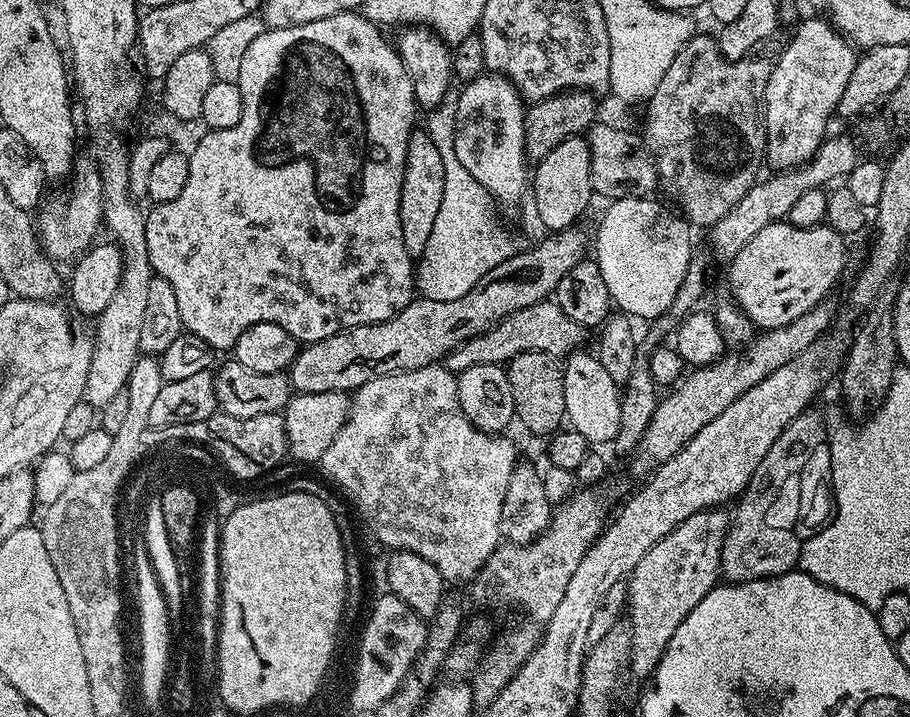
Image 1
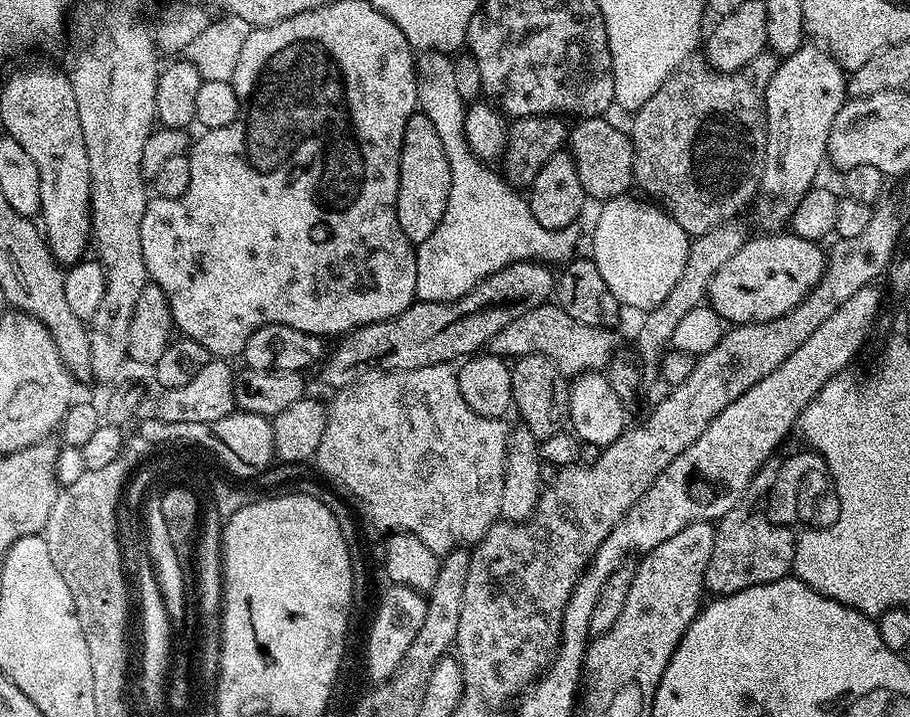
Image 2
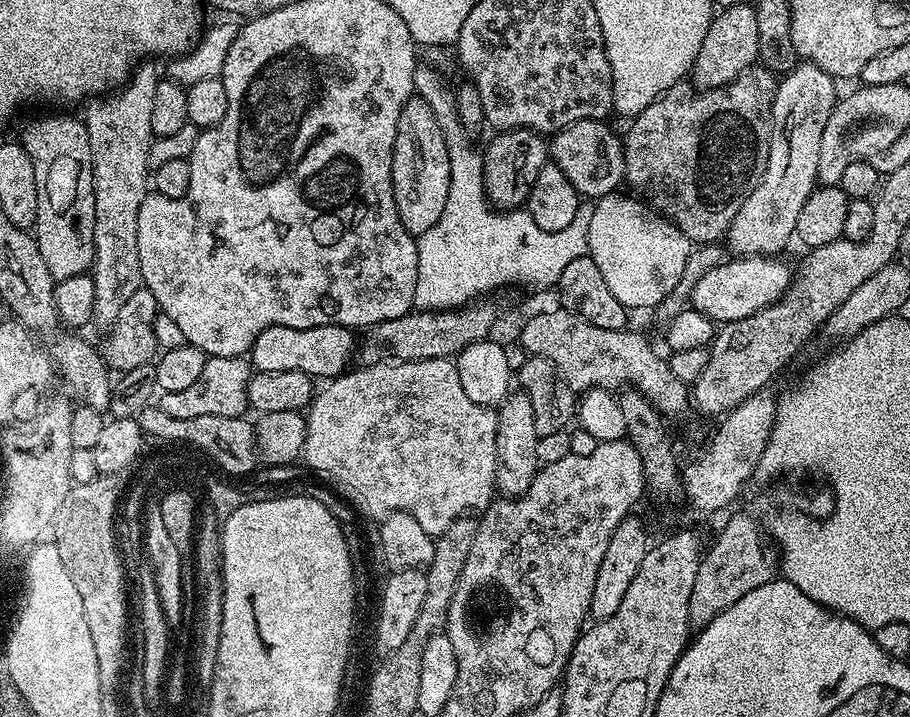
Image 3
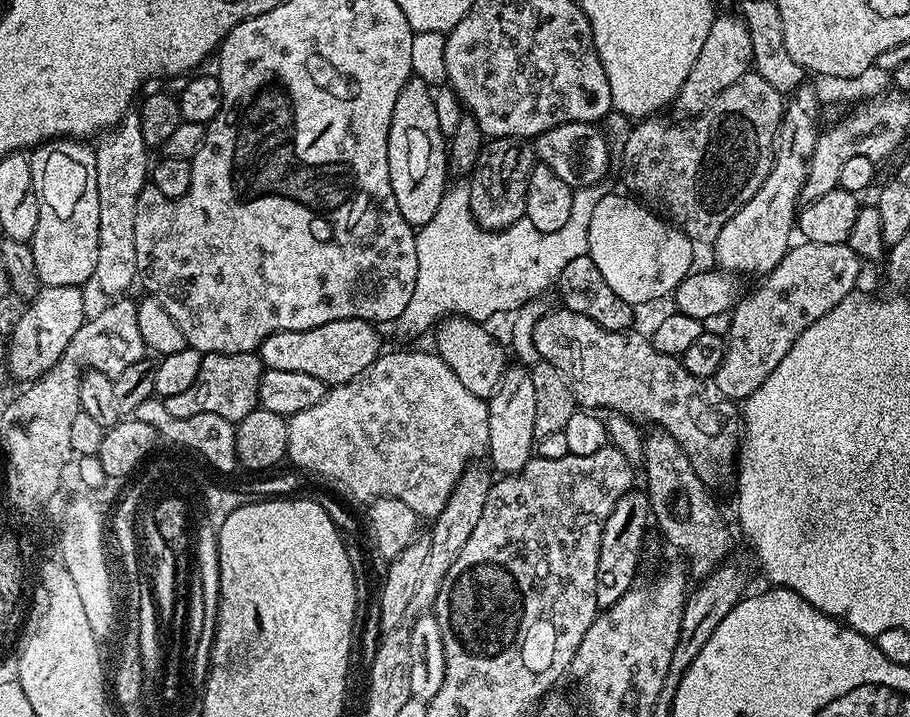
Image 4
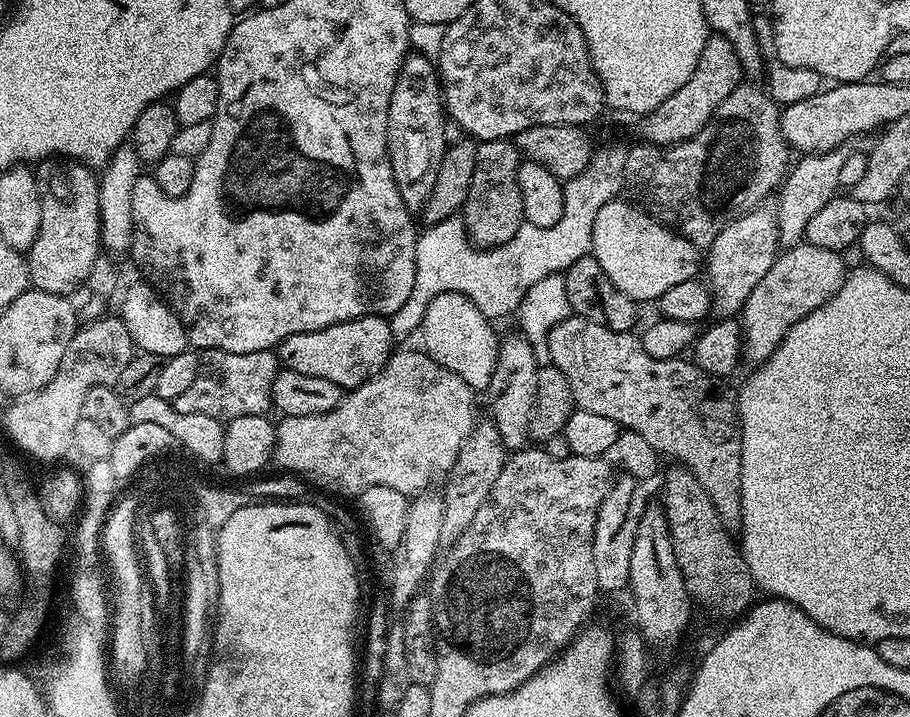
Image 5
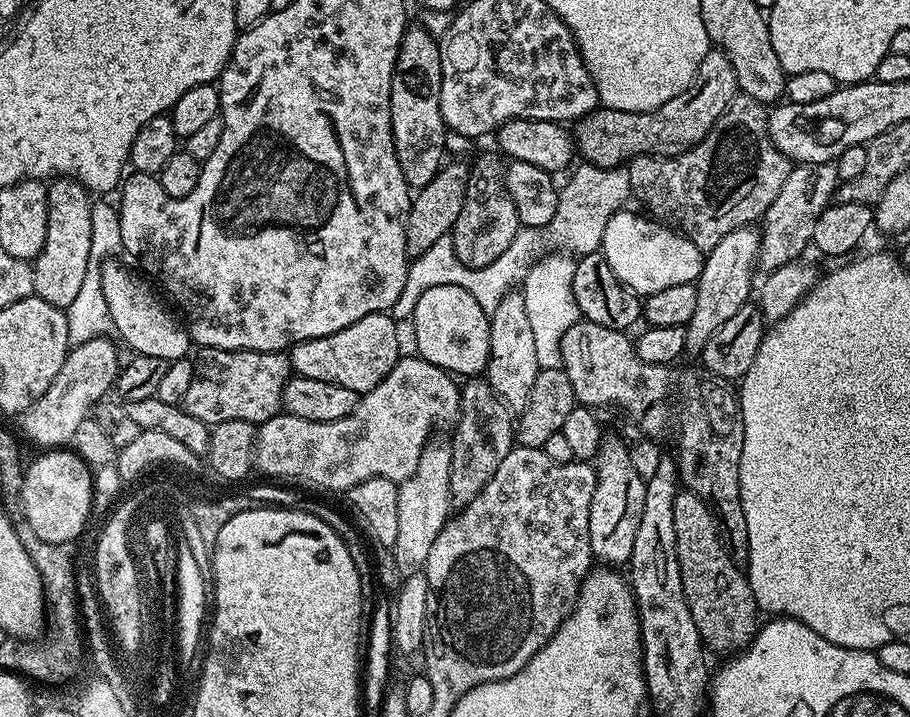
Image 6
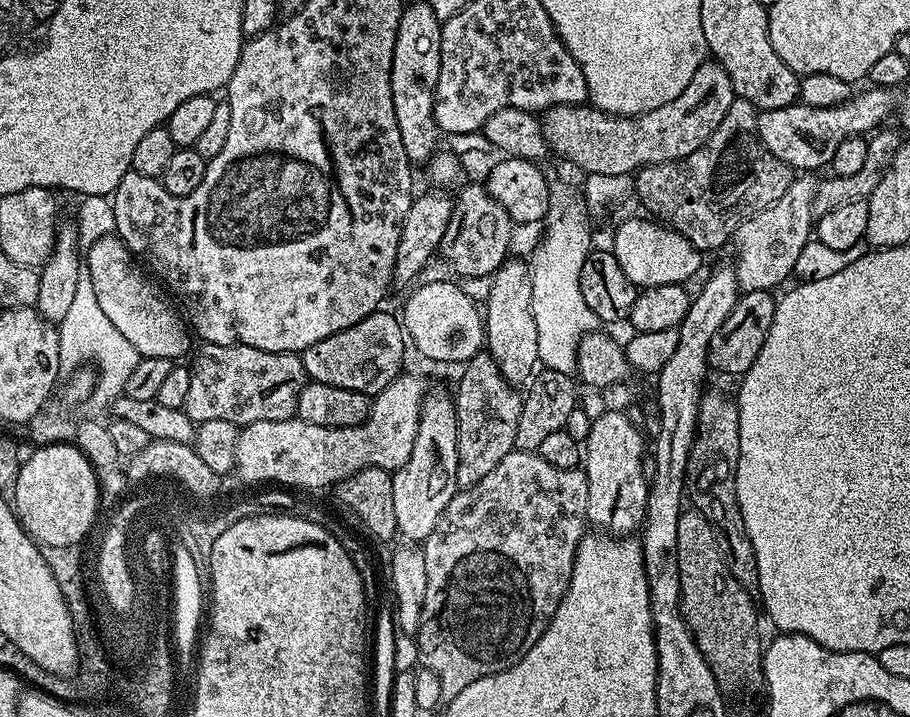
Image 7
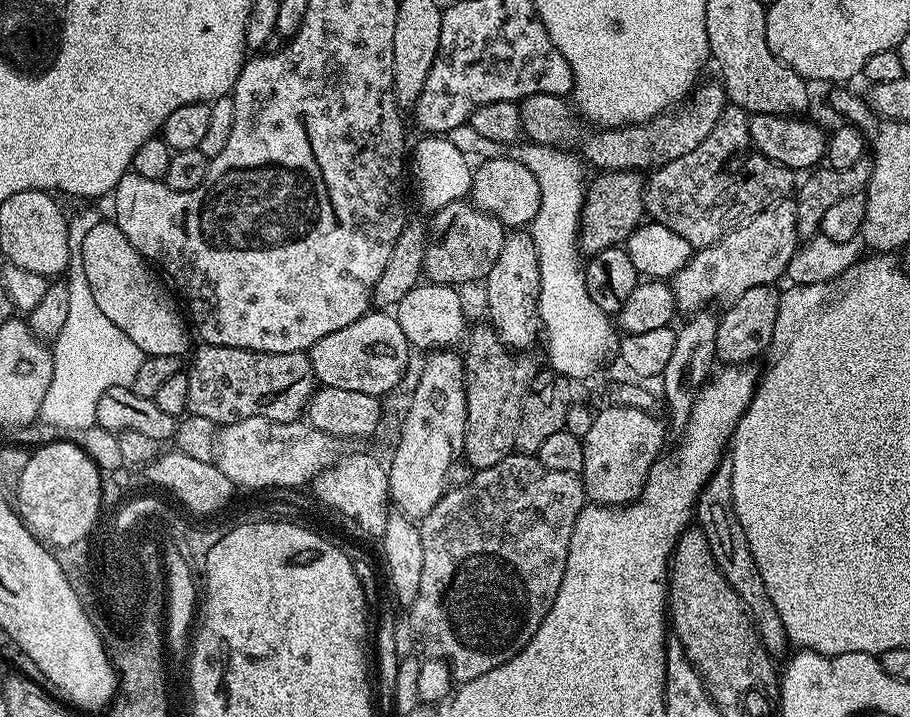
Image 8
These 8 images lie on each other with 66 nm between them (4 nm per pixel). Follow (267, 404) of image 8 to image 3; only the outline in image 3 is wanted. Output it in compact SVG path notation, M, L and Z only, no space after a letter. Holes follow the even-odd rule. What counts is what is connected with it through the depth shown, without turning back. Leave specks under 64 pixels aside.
M210 356L201 376L188 389L160 392L158 407L170 414L170 418L183 420L203 416L244 416L250 408L248 383L253 371L251 363L244 356Z

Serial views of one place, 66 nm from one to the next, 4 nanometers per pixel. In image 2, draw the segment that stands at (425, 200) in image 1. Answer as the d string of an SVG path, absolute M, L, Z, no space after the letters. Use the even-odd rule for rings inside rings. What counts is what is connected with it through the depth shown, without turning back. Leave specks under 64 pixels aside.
M417 110L406 122L406 134L402 134L400 185L396 199L398 226L402 226L402 234L406 234L413 246L419 246L430 238L430 234L434 234L438 222L442 222L442 214L446 214L449 198L450 162L446 162L446 150L442 150L442 141L438 139L438 130L434 130L434 122Z

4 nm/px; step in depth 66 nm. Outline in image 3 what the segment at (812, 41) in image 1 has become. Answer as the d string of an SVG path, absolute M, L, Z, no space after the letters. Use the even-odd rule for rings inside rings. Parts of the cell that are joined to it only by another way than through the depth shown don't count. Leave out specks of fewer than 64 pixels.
M800 62L779 77L774 102L772 103L772 133L770 134L770 154L766 158L766 170L754 186L750 198L742 202L738 214L730 222L726 233L726 241L733 248L736 256L776 256L788 243L793 243L798 214L805 204L806 198L818 187L818 149L822 143L822 130L826 130L826 122L834 110L838 99L837 81L826 70L807 62Z

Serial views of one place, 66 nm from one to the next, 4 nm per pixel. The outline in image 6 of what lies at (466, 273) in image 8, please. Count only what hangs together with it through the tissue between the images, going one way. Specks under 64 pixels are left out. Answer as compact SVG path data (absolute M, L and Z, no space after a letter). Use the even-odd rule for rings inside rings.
M496 156L477 158L477 168L474 168L468 178L464 205L450 233L456 257L470 268L485 268L487 264L497 260L510 246L510 242L514 242L522 227L518 210L504 184L502 164L500 168L501 157Z

